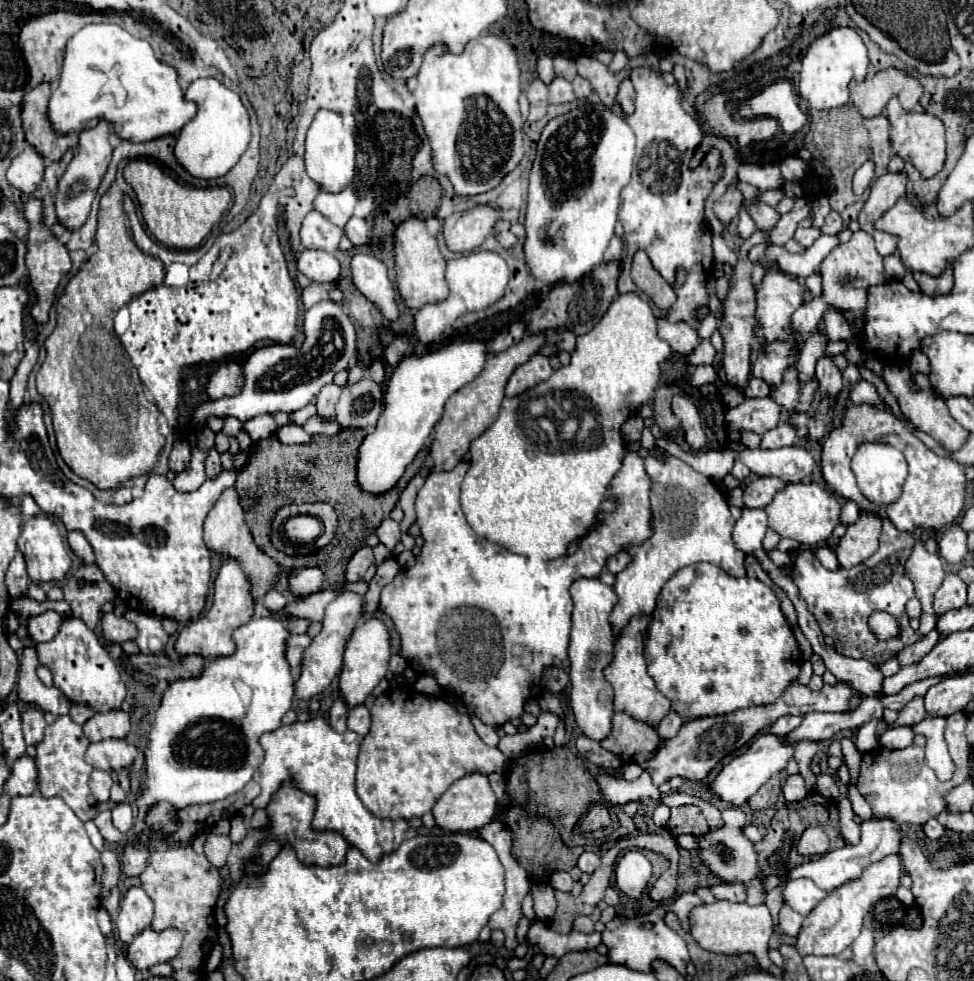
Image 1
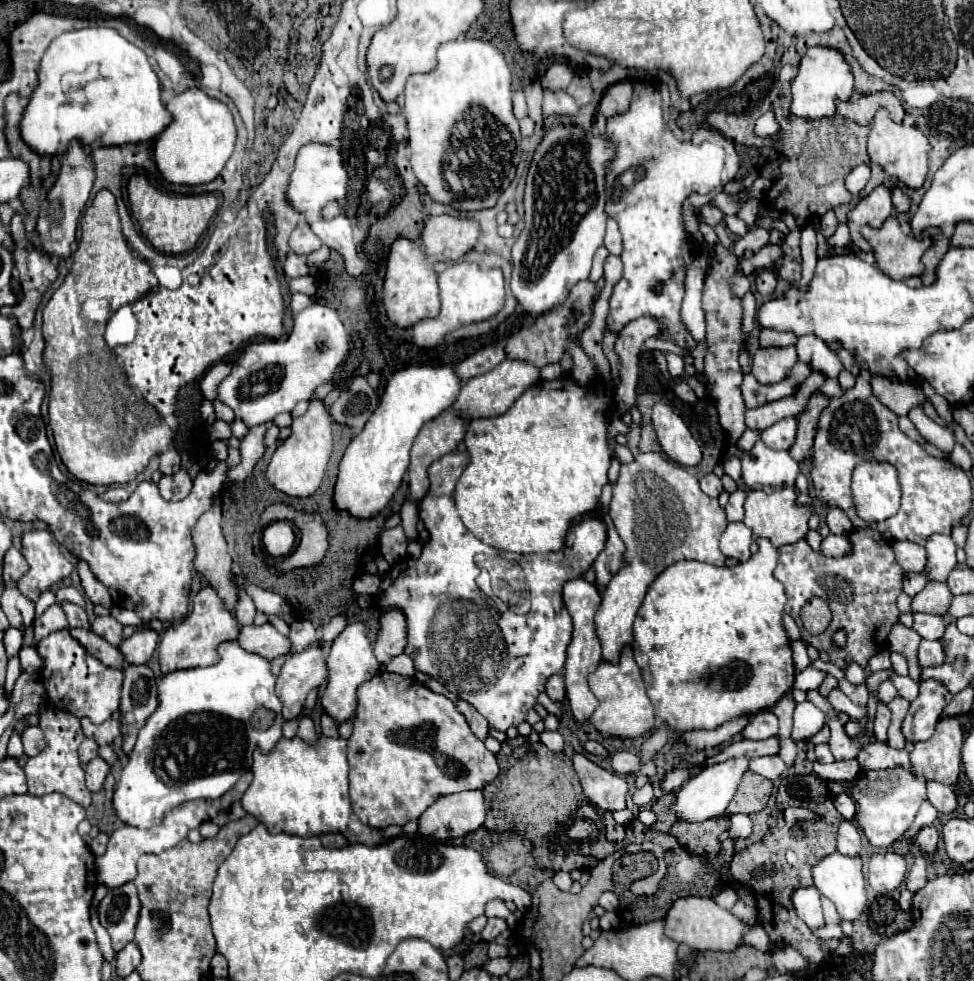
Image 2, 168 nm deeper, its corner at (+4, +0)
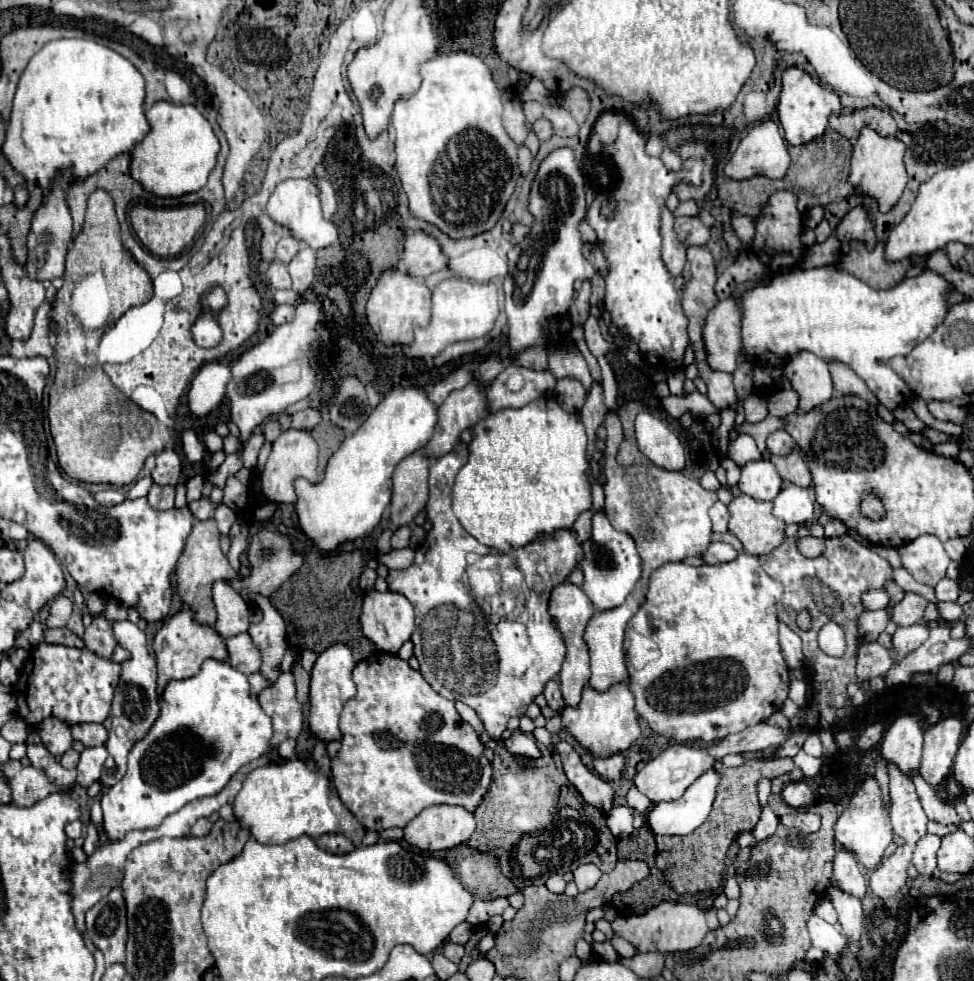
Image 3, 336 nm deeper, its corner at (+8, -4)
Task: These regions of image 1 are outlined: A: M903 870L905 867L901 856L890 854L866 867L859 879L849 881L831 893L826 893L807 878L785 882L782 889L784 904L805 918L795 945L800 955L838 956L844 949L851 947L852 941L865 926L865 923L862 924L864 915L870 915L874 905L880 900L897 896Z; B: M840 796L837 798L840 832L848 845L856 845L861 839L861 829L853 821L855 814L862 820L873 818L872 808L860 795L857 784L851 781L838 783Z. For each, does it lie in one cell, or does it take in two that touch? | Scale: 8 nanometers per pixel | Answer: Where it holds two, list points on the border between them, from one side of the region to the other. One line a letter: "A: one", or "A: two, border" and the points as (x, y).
A: two, border (828, 893), (816, 905), (804, 917)
B: two, border (846, 782), (847, 796), (851, 809), (855, 813)

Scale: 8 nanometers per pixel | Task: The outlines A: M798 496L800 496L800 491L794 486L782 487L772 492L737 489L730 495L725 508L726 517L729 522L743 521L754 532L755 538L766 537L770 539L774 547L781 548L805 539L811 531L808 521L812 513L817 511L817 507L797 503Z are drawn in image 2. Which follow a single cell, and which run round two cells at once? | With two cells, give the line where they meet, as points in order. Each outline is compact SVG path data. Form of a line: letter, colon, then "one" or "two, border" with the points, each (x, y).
A: two, border (748, 491), (743, 503), (743, 520)

